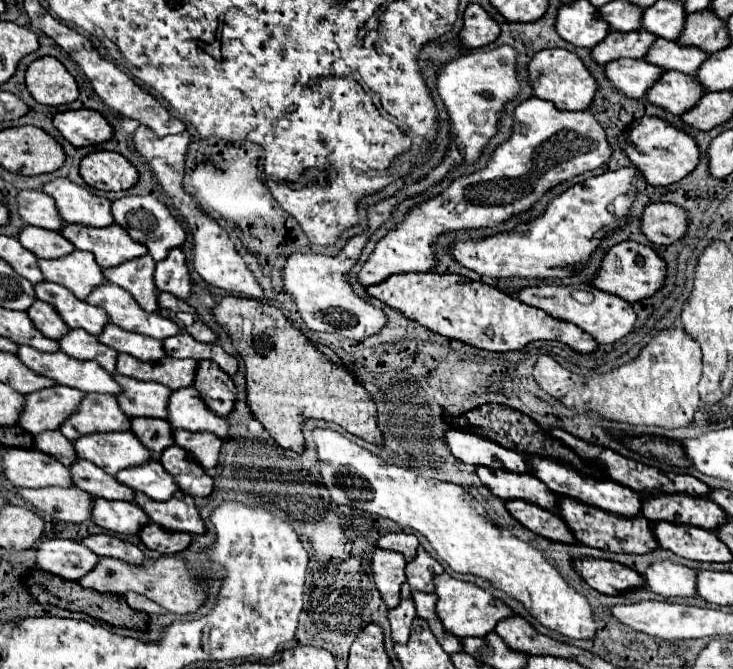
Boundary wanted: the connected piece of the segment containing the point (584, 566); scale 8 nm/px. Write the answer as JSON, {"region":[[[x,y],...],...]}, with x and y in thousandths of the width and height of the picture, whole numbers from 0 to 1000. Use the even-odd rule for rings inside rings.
{"region":[[[783,834],[780,846],[802,870],[802,876],[821,888],[849,888],[879,873],[879,864],[873,858],[835,837]]]}

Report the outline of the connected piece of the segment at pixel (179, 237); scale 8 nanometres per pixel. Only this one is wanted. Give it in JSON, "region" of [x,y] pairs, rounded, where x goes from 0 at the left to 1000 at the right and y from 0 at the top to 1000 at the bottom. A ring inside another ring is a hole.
{"region":[[[169,293],[164,299],[156,299],[153,302],[153,323],[156,323],[156,332],[164,335],[177,350],[180,359],[186,359],[202,371],[202,380],[213,392],[224,389],[232,371],[240,371],[254,359],[254,347],[246,338],[246,332],[210,293]]]}

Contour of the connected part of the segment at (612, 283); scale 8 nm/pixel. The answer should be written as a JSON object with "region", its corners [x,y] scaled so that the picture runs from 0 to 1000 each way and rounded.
{"region":[[[846,362],[827,374],[819,404],[805,419],[805,425],[854,451],[870,451],[876,445],[889,442],[906,425],[906,413],[909,413],[909,395],[887,368],[876,368],[868,362]]]}

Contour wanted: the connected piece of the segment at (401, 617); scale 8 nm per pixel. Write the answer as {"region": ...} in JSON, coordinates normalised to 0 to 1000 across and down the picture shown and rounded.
{"region":[[[557,870],[548,873],[548,900],[529,915],[529,924],[532,924],[538,960],[540,963],[557,960],[562,927],[568,924],[568,909],[565,909],[565,900],[562,900],[562,882],[559,882]]]}

